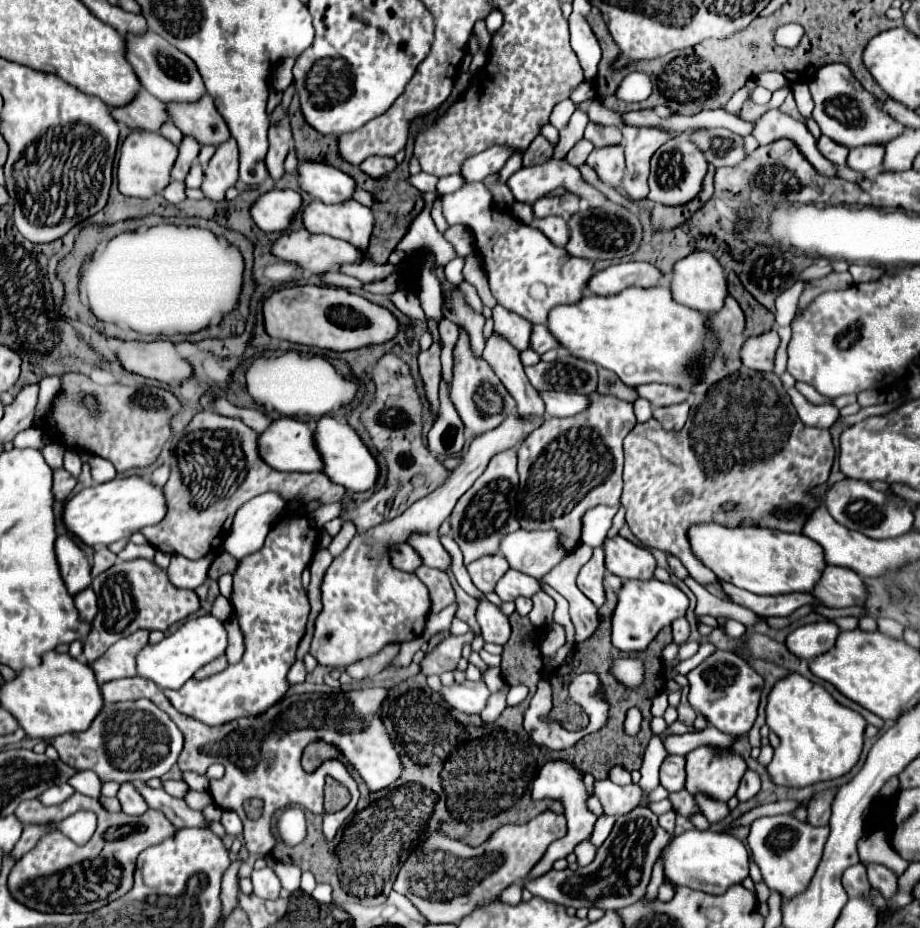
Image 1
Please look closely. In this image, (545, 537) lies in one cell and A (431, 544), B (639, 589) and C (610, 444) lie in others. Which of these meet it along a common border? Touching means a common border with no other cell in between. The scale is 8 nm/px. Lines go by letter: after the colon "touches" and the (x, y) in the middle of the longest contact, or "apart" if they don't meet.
A: apart
B: apart
C: touches (552, 529)

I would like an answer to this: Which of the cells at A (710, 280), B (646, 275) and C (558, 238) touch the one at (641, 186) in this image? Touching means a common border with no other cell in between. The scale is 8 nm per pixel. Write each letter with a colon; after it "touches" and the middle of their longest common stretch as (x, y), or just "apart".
A: apart
B: apart
C: apart

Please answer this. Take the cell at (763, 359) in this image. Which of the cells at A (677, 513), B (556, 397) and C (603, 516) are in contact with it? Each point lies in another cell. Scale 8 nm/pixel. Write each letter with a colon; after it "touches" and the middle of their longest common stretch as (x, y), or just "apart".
A: touches (757, 370)
B: apart
C: apart

